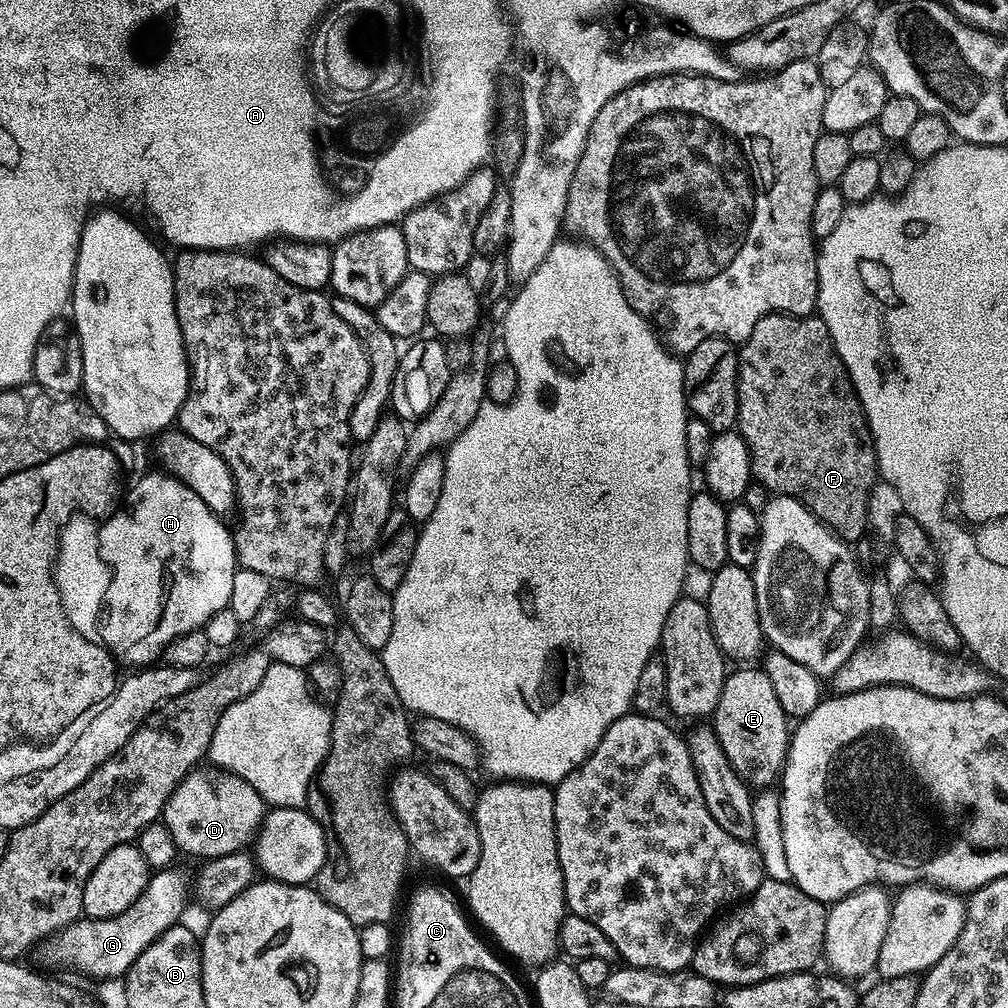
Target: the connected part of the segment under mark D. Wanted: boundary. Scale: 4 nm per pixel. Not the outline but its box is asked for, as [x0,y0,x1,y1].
[162,767,266,862]

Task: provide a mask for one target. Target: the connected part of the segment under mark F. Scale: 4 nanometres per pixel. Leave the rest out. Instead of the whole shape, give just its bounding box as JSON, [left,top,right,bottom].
[736,312,878,542]

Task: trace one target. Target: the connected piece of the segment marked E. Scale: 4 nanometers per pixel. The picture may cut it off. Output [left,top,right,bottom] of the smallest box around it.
[710,666,790,790]

